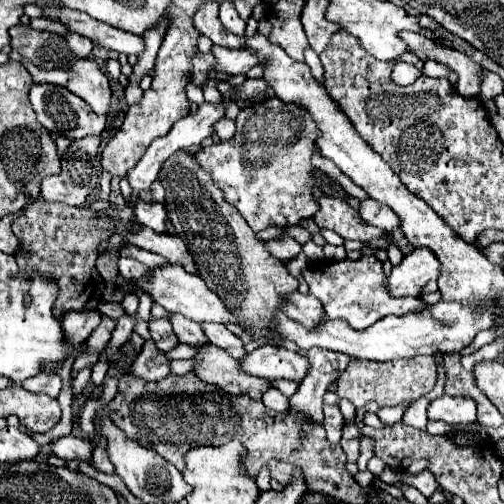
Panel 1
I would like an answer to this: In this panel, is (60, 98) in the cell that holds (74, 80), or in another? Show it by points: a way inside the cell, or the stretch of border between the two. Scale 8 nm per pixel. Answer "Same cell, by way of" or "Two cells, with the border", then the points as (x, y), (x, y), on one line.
Two cells, with the border (36, 83), (54, 84), (68, 88), (74, 95), (78, 95), (78, 97), (86, 101), (97, 114), (107, 116)

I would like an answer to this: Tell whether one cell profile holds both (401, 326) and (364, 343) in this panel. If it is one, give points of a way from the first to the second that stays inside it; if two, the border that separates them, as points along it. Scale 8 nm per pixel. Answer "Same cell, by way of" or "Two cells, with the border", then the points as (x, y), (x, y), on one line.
Same cell, by way of (376, 340)

